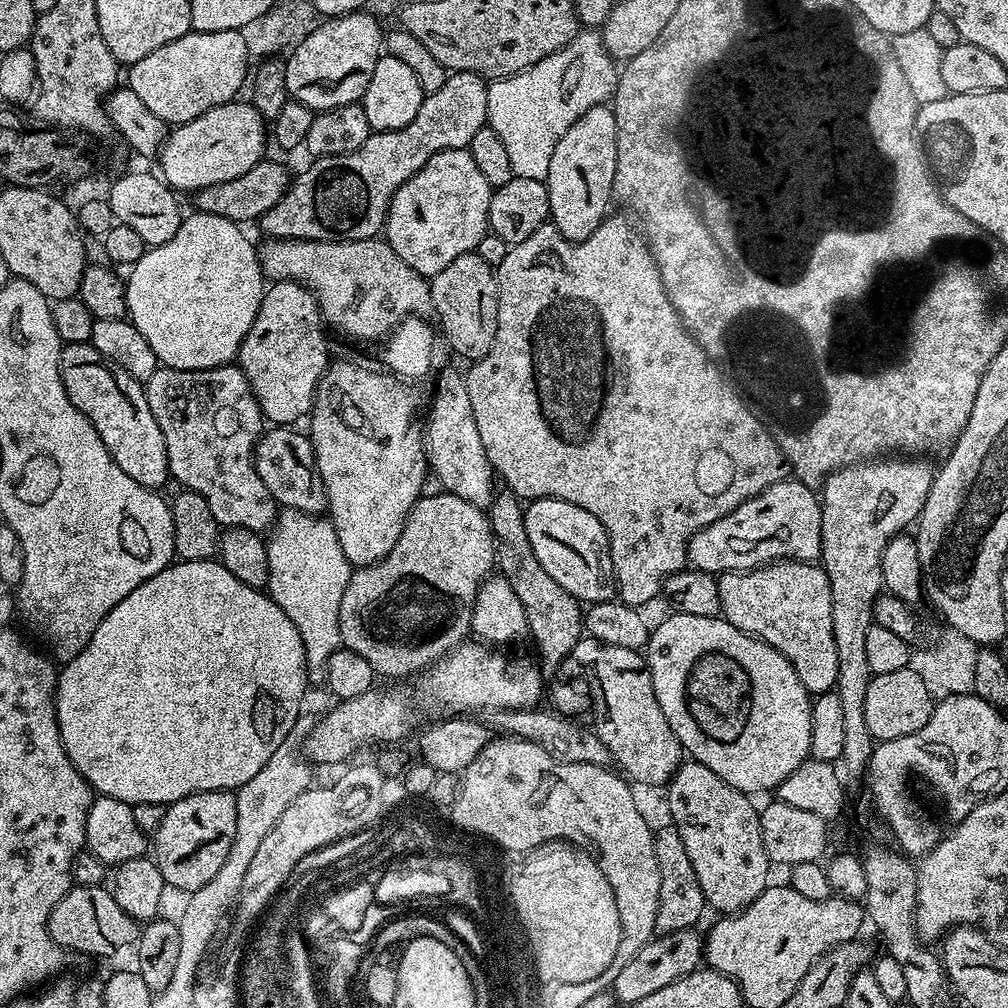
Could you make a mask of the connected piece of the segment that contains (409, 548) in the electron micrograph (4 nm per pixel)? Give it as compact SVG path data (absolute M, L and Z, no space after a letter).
M440 490L437 493L437 496L421 495L415 506L408 512L408 517L404 519L402 534L398 534L398 542L394 542L394 550L390 550L390 554L383 556L376 564L355 569L346 586L346 594L342 594L340 639L343 647L354 650L354 654L362 654L362 658L366 658L366 662L370 662L370 666L380 678L383 676L412 676L415 672L420 671L423 673L431 668L436 661L456 649L458 645L465 643L472 631L472 611L480 585L493 575L494 569L497 567L495 534L492 532L491 522L485 509L474 506L449 492Z

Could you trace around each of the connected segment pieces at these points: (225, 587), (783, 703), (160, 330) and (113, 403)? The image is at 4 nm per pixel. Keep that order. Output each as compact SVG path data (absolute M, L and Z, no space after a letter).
M215 559L180 560L154 574L154 578L142 582L138 590L130 590L130 594L126 594L126 598L122 598L122 602L118 602L102 622L98 622L98 630L94 630L84 649L59 669L56 677L56 721L70 762L74 762L78 774L86 778L93 793L118 798L130 805L158 802L167 806L190 794L232 792L250 782L250 778L270 762L274 750L282 746L295 726L296 719L302 714L300 703L304 700L308 683L310 677L302 634L298 634L294 622L286 618L286 610L273 602L267 591L238 582L238 578L234 578L234 574Z
M677 611L671 615L651 629L646 649L654 694L670 730L685 753L702 766L710 766L722 782L730 782L740 792L771 793L809 759L813 697L802 686L792 663L764 640L738 630L723 618Z
M193 211L192 216L185 215L178 226L178 234L170 238L170 242L149 247L145 251L144 257L136 264L131 265L129 276L126 276L126 302L128 310L127 319L132 321L132 325L150 342L150 350L154 350L157 361L165 368L174 370L186 370L187 372L197 372L198 370L210 370L211 368L221 368L224 364L231 364L239 357L240 347L250 330L254 326L254 318L262 306L262 298L266 291L266 277L264 271L260 269L260 257L258 255L257 245L248 241L248 236L243 232L241 225L230 218L218 218L218 214L209 212Z
M91 343L64 344L60 350L60 373L70 402L98 430L98 438L102 438L110 458L134 482L153 490L163 489L163 484L170 480L166 442L158 422L154 422L154 414L150 414L144 384L114 366L110 358L102 358Z

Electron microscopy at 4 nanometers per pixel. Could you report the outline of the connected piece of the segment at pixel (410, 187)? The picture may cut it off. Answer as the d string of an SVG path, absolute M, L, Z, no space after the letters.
M467 148L442 150L434 154L434 158L430 158L430 162L426 162L422 170L418 170L418 174L411 176L394 194L388 216L384 219L383 239L387 240L394 254L410 266L410 270L418 270L418 274L426 278L436 276L454 259L467 252L475 252L478 242L489 235L488 211L493 191Z

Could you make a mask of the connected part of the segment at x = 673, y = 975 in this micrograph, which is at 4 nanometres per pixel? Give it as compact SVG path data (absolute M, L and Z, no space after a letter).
M691 927L665 936L657 935L649 944L642 946L642 950L638 950L638 954L634 954L630 962L626 962L626 967L619 972L618 978L612 983L611 991L621 1005L630 1006L649 994L662 990L662 986L670 986L670 982L697 971L702 964L704 940L701 933L699 936L696 931L695 927Z

